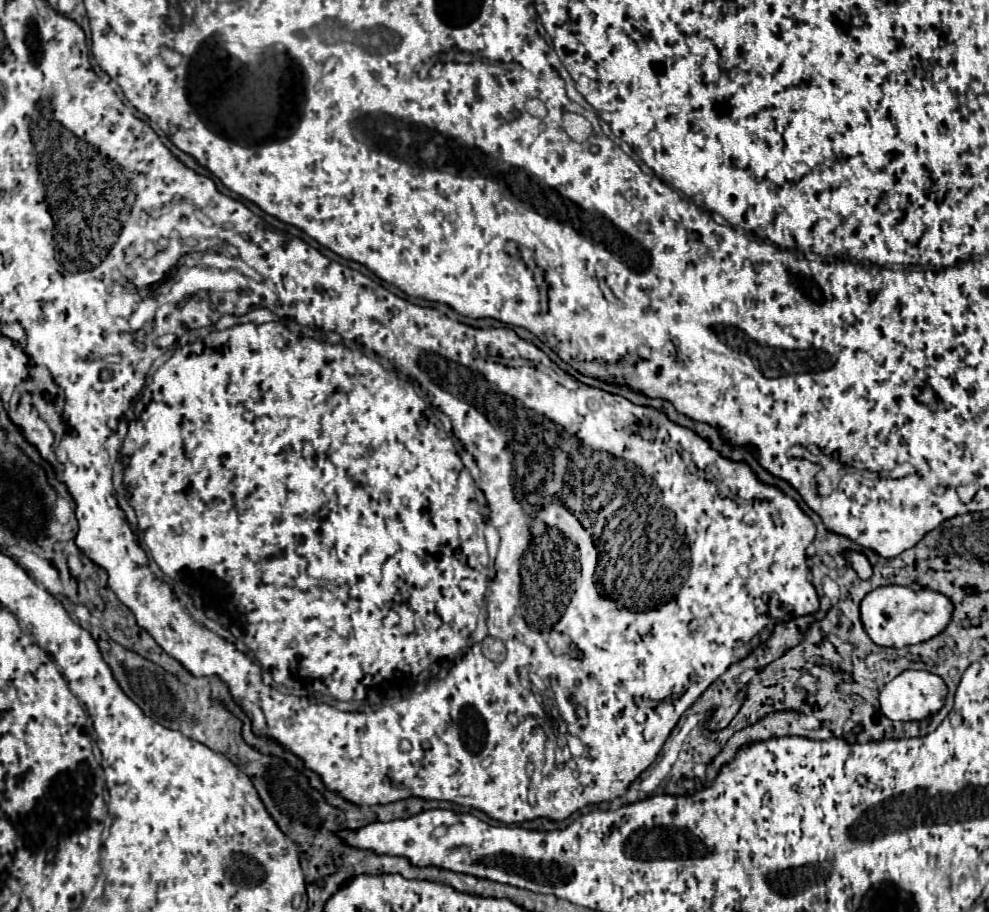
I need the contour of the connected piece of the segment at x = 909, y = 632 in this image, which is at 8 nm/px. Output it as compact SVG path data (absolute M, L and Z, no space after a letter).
M881 586L861 600L861 622L869 638L883 648L903 648L941 634L953 618L953 602L935 590L913 590L905 586Z

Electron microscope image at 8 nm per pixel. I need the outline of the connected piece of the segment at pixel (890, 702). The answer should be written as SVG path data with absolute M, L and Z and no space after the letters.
M905 670L903 674L899 674L897 678L893 678L889 684L885 684L879 692L879 704L881 704L881 712L889 718L889 720L901 720L901 722L921 722L927 720L929 716L937 714L947 696L947 684L941 676L933 674L933 672L925 672L925 670Z

